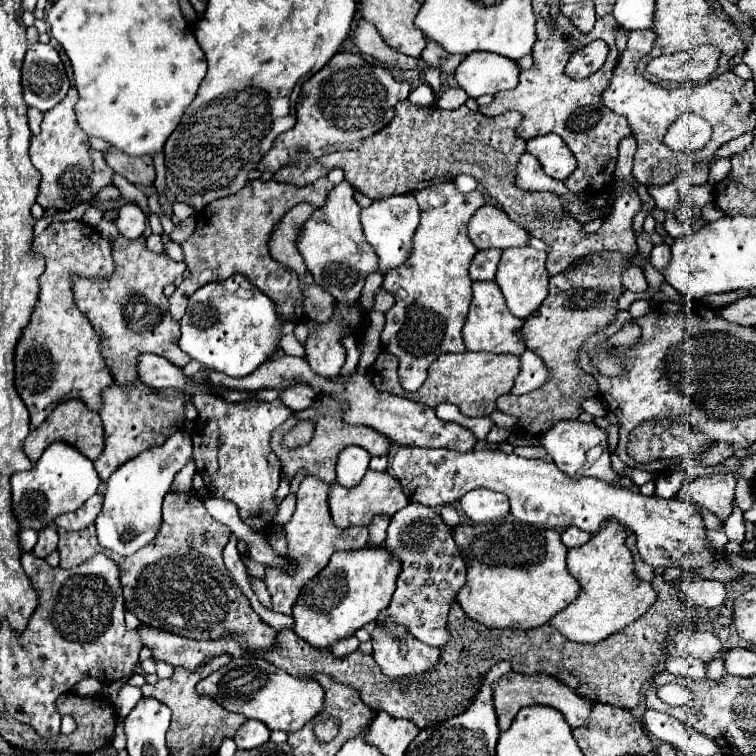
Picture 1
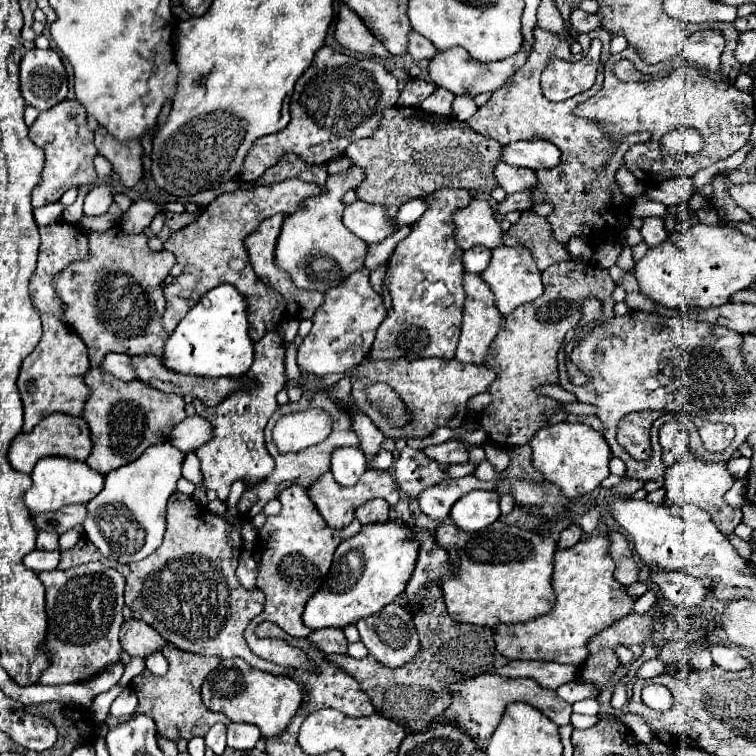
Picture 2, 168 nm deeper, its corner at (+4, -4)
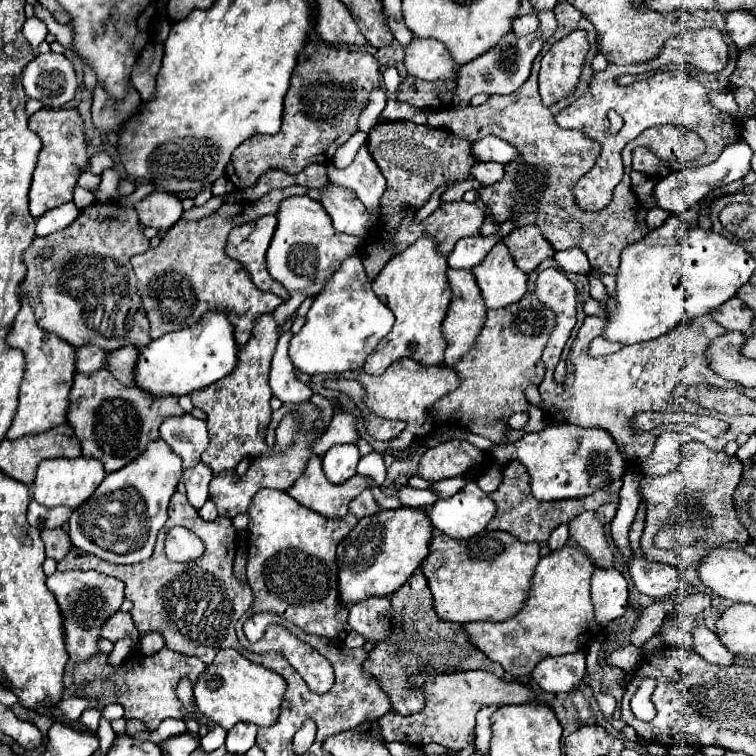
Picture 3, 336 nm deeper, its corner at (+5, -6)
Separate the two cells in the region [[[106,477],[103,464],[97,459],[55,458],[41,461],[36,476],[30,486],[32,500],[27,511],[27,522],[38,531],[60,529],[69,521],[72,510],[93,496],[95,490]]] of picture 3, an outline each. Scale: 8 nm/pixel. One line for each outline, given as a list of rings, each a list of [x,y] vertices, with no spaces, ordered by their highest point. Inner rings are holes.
[[[55,458],[41,461],[36,469],[36,476],[30,486],[32,500],[44,507],[76,507],[83,504],[93,496],[95,490],[101,485],[106,477],[103,464],[97,459],[78,458]]]
[[[31,500],[27,511],[27,522],[38,531],[60,529],[63,524],[69,521],[72,515],[70,507],[44,507]]]

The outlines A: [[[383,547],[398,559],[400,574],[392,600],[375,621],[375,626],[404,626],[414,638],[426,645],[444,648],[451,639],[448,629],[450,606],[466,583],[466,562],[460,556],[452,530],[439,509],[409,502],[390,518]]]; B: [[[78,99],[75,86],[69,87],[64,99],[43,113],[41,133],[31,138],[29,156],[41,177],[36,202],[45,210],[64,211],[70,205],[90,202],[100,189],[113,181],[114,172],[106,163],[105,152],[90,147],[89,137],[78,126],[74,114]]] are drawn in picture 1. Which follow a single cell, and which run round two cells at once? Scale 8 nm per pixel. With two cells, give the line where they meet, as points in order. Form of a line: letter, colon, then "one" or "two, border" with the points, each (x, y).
A: one
B: one

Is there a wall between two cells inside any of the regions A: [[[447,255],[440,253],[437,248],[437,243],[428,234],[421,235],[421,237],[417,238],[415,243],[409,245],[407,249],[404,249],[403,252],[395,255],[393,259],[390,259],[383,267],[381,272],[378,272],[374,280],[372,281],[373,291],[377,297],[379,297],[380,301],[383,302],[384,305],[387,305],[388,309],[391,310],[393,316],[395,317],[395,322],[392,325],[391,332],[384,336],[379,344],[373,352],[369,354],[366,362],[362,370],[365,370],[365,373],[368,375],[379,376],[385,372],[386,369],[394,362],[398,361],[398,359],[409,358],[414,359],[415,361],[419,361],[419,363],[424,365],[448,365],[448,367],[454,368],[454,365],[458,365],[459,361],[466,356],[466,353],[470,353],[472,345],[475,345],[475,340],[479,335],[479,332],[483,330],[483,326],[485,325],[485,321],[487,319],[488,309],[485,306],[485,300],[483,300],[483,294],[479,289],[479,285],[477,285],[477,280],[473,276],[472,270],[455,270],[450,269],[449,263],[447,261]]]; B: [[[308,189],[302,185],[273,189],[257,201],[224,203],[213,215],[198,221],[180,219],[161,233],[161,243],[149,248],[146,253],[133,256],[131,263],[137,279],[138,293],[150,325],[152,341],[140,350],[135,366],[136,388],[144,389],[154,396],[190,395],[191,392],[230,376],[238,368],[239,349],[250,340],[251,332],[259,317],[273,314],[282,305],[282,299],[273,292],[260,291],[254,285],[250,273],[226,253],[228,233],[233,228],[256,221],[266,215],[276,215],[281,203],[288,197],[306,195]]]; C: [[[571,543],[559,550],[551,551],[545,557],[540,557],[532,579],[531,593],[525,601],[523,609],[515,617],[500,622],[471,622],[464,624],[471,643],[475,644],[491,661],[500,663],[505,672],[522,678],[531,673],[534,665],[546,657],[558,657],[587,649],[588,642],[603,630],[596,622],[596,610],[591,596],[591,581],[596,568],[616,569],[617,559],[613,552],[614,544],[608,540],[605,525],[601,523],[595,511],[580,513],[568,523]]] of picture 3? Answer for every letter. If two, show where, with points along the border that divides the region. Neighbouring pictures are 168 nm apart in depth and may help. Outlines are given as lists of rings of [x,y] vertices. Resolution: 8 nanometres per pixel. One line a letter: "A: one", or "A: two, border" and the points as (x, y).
A: two, border (449, 269), (446, 279), (451, 299), (441, 326), (446, 341), (444, 363)
B: two, border (152, 340), (192, 324), (208, 309), (223, 308), (234, 327), (234, 341), (240, 347)
C: two, border (571, 543), (581, 547), (596, 567)

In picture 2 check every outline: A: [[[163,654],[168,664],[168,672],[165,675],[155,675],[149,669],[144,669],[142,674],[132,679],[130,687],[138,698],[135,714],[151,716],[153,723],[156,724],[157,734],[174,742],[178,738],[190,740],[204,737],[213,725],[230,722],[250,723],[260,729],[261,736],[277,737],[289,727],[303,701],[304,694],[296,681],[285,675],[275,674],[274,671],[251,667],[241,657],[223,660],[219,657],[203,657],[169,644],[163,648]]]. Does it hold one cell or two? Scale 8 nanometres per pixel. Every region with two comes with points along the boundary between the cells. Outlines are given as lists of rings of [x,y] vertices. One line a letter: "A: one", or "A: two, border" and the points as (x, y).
A: two, border (220, 659), (218, 665), (201, 682), (200, 697), (209, 710), (221, 712), (230, 721)

